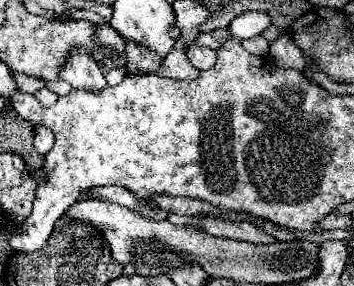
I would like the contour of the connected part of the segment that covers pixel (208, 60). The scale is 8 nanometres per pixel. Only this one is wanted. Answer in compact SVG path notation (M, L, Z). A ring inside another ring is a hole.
M191 46L187 48L187 58L191 60L191 64L197 68L197 70L207 70L215 64L215 50L211 48L205 48L205 46Z

